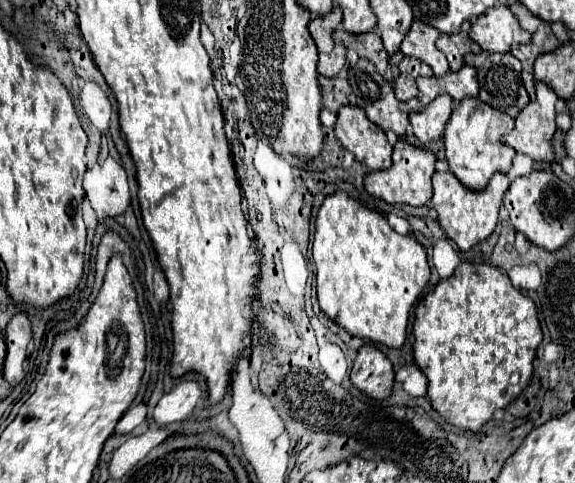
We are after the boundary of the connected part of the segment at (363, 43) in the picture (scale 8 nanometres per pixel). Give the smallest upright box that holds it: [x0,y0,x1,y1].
[354,30,398,82]

